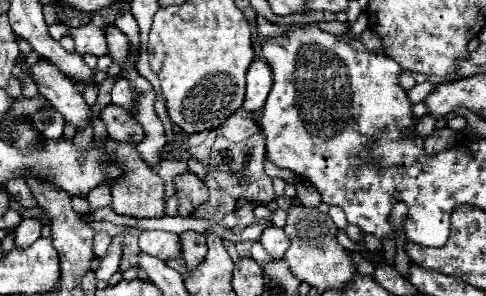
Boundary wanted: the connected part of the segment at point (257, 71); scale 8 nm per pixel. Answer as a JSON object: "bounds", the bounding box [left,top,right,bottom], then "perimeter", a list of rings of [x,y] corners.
{"bounds":[242,57,272,111],"perimeter":[[[258,57],[252,61],[252,67],[248,69],[248,75],[246,75],[246,101],[242,109],[246,111],[262,109],[270,89],[272,89],[270,67],[268,63],[264,63],[262,57]]]}

